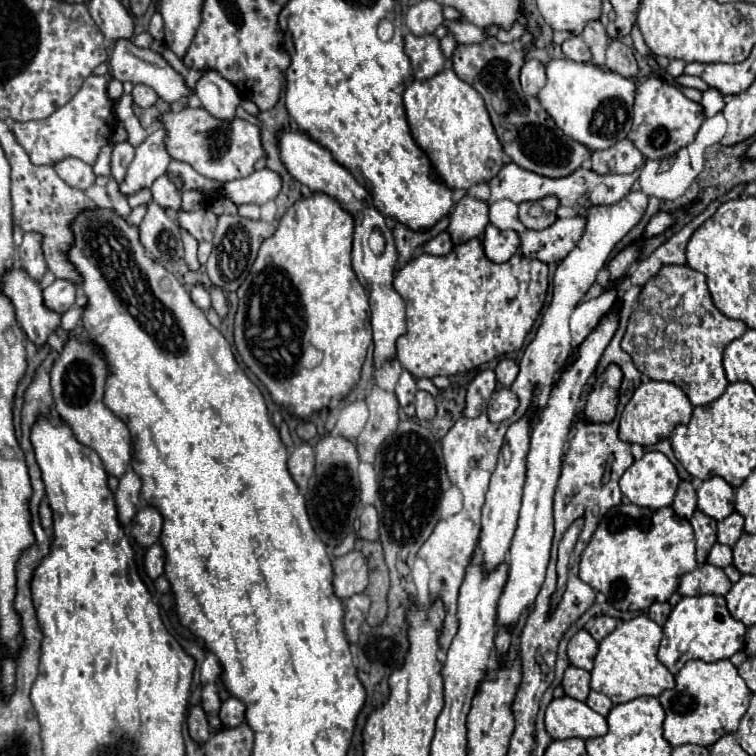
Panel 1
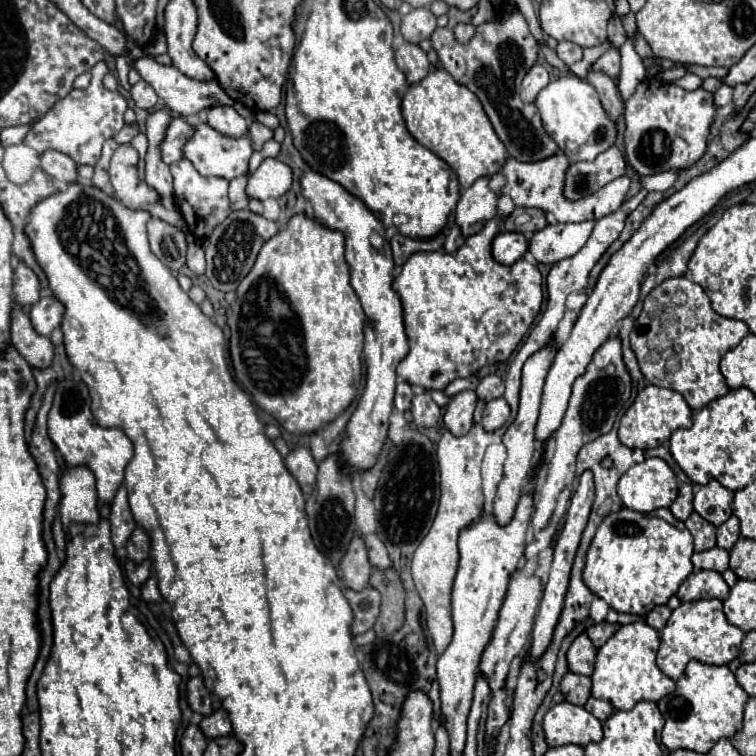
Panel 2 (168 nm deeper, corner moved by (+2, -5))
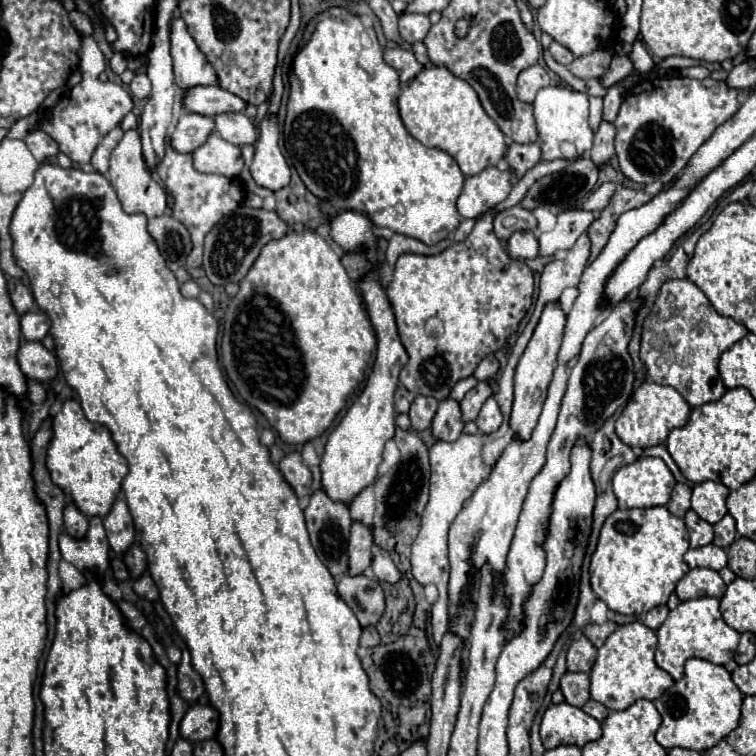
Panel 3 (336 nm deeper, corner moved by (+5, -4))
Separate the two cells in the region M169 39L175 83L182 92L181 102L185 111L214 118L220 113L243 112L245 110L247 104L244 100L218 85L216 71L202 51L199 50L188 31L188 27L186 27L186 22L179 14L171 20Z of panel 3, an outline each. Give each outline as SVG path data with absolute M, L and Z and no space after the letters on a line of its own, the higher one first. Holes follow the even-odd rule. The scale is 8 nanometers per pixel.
M179 14L171 20L169 39L173 74L180 92L189 86L218 85L216 71L199 50Z
M220 85L189 86L181 95L185 111L209 118L214 118L220 113L243 112L247 105L244 100L224 90Z

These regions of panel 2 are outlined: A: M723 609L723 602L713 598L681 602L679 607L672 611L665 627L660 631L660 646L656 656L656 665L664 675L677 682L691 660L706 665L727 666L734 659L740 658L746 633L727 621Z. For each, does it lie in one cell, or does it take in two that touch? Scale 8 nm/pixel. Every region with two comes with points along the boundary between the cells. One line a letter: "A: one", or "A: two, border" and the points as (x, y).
A: one

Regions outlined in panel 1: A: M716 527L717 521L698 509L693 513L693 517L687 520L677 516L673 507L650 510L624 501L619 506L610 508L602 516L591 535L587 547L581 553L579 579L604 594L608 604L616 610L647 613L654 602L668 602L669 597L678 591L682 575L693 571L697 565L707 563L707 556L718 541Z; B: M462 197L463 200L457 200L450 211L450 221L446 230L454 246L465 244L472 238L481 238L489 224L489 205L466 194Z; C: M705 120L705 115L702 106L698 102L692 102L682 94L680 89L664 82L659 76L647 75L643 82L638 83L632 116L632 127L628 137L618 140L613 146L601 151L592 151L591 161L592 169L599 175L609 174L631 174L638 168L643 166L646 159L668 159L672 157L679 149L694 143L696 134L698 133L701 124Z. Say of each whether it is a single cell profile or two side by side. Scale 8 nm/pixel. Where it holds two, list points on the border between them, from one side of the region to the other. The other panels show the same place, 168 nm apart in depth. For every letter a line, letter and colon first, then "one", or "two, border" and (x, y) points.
A: two, border (689, 520), (695, 542), (695, 559), (698, 564)
B: one
C: two, border (628, 136), (628, 139), (645, 159)

